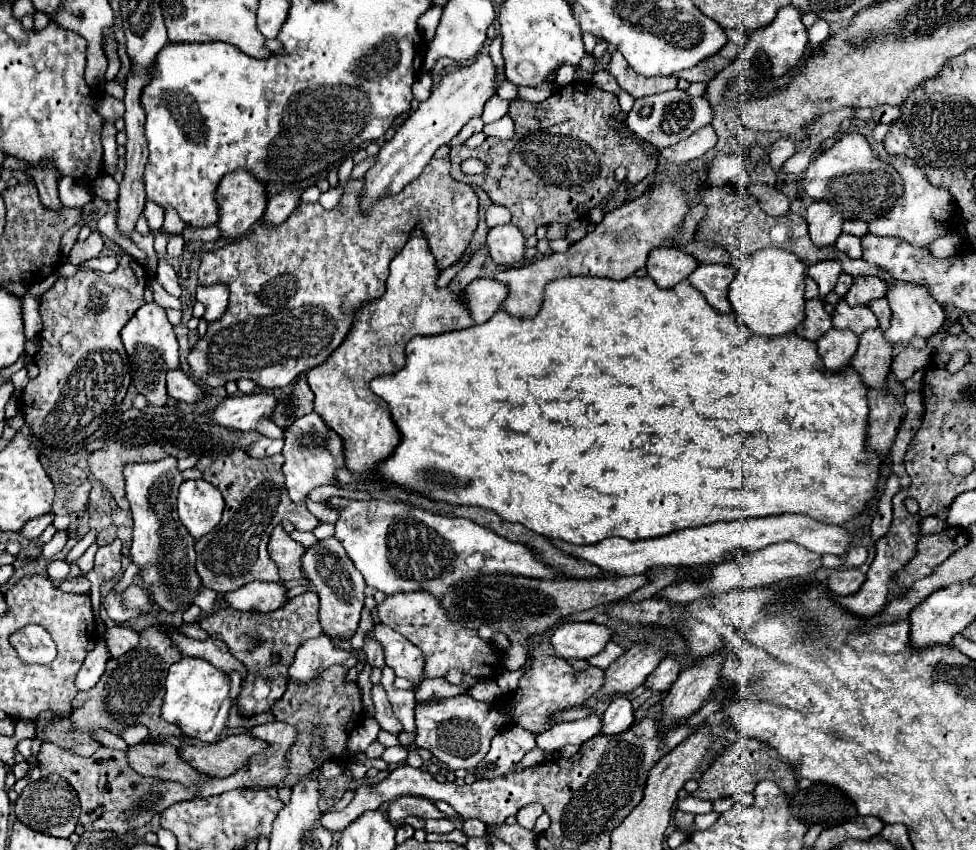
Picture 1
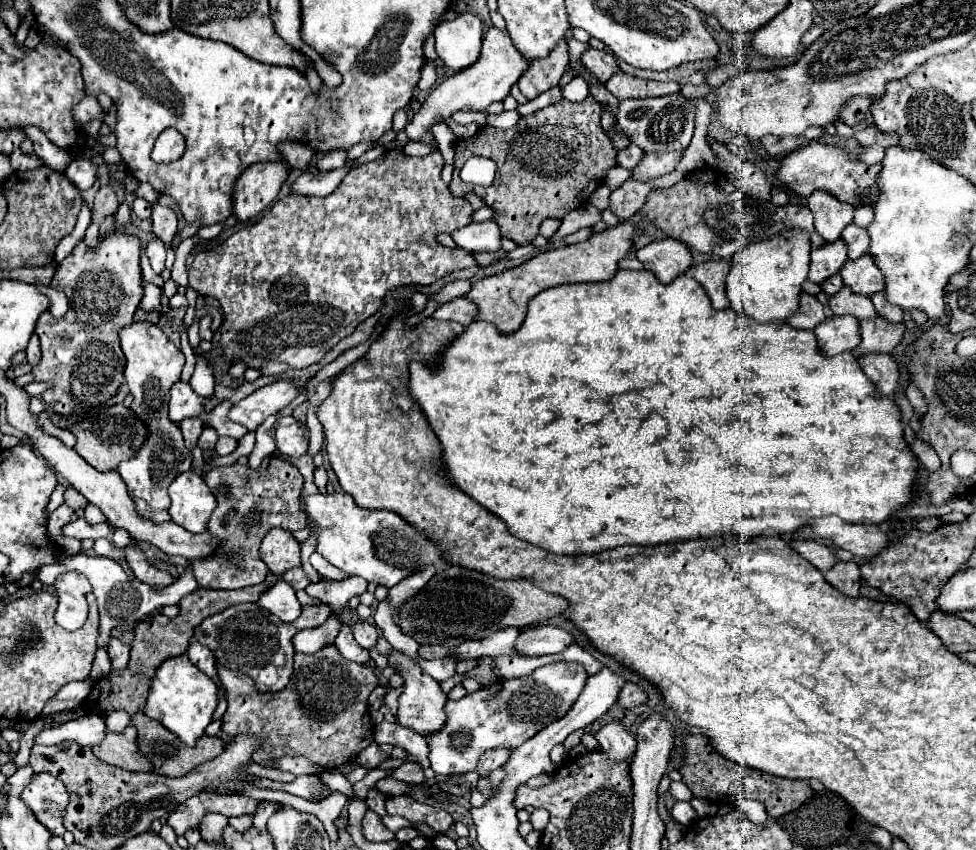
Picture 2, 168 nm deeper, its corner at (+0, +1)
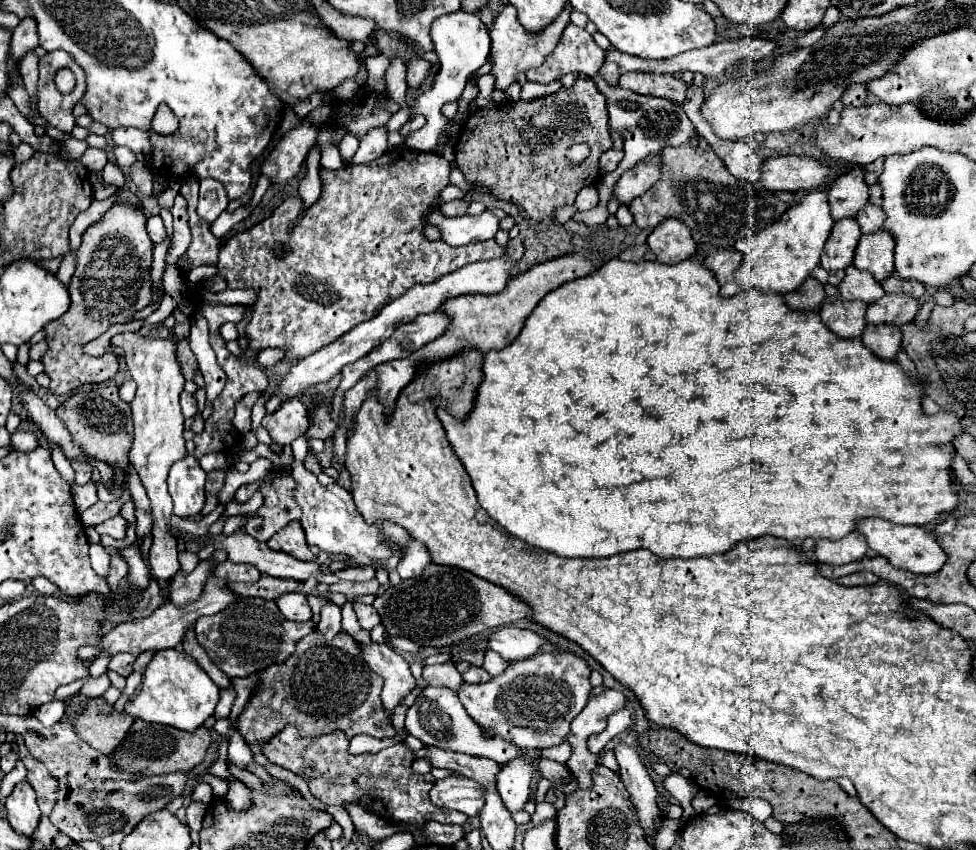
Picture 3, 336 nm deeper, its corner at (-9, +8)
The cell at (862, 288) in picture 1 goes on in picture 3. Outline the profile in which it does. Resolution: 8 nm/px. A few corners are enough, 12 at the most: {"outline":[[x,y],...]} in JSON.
{"outline":[[862,236],[854,266],[878,282],[894,274],[894,240]]}

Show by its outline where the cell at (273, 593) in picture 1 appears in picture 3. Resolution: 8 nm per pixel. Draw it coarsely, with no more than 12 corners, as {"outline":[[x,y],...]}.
{"outline":[[288,592],[276,600],[288,620],[306,622],[312,610],[302,592]]}

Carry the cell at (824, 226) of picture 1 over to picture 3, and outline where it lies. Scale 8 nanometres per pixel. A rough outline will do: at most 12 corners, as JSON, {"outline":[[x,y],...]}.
{"outline":[[862,170],[846,172],[830,184],[834,222],[856,218],[868,202]]}

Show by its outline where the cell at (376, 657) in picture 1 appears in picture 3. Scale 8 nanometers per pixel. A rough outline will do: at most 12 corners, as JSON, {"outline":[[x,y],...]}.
{"outline":[[354,602],[358,622],[364,630],[380,624],[372,606]]}

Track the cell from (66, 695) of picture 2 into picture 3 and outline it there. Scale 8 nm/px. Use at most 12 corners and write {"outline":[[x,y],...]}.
{"outline":[[50,700],[34,714],[44,726],[64,716],[64,700]]}

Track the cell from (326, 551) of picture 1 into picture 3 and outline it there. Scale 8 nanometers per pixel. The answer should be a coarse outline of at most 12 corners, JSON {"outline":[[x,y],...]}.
{"outline":[[360,644],[384,678],[382,704],[392,716],[414,688],[408,662],[388,644]]}

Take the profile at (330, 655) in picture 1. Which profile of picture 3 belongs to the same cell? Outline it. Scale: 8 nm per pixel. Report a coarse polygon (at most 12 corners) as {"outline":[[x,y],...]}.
{"outline":[[326,604],[320,612],[316,632],[332,640],[342,632],[342,608]]}

